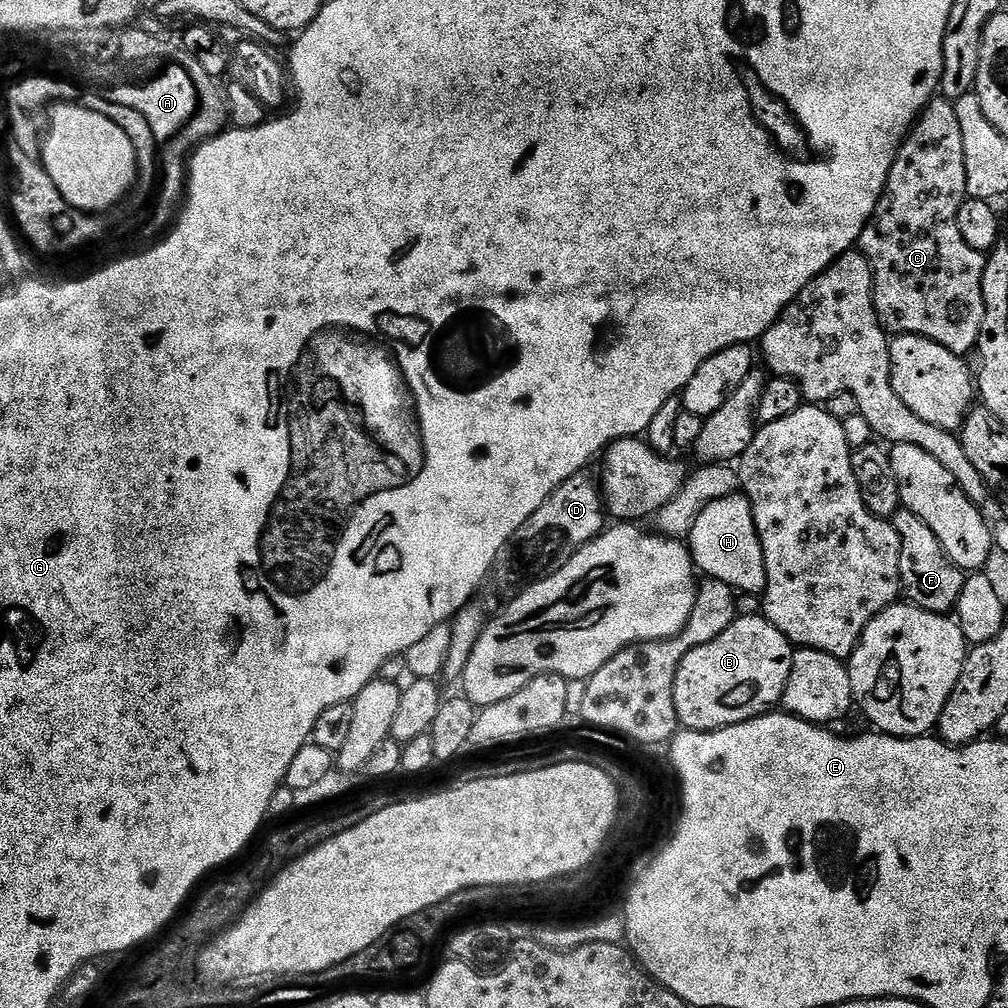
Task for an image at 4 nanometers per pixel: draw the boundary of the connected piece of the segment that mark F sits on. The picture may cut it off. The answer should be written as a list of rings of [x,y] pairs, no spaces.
[[[901,507],[890,523],[898,530],[898,538],[902,542],[902,562],[900,563],[900,587],[903,595],[911,603],[931,612],[951,613],[955,609],[958,598],[962,594],[965,573],[950,562],[950,558],[942,550],[938,538],[934,538],[934,530],[918,518],[908,508]]]

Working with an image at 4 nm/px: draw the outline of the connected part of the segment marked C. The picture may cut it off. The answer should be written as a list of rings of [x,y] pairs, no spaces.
[[[933,98],[924,111],[920,113],[915,124],[912,125],[912,131],[901,144],[894,166],[888,175],[886,186],[880,195],[878,206],[874,214],[868,219],[868,225],[862,230],[858,241],[858,251],[860,255],[868,260],[868,265],[872,271],[872,297],[876,313],[880,319],[880,327],[889,334],[896,336],[925,336],[938,346],[946,346],[956,356],[967,357],[975,349],[978,342],[978,334],[982,330],[982,314],[984,313],[984,303],[982,302],[982,270],[986,259],[985,253],[970,250],[966,246],[966,241],[962,238],[962,233],[958,231],[958,210],[964,205],[968,195],[966,190],[966,158],[962,154],[962,129],[958,127],[958,114],[956,105],[953,101],[943,98]]]

